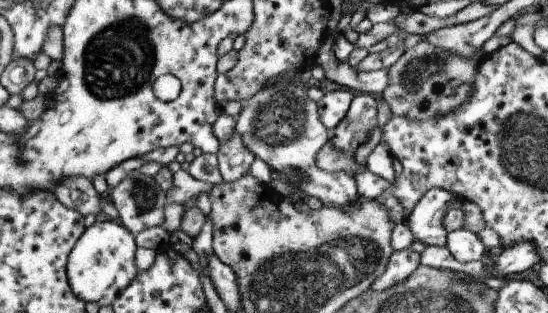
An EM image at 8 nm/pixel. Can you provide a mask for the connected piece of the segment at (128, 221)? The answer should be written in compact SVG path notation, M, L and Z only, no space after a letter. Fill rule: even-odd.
M140 172L127 175L108 197L118 211L119 221L135 236L167 223L168 193L154 176Z

